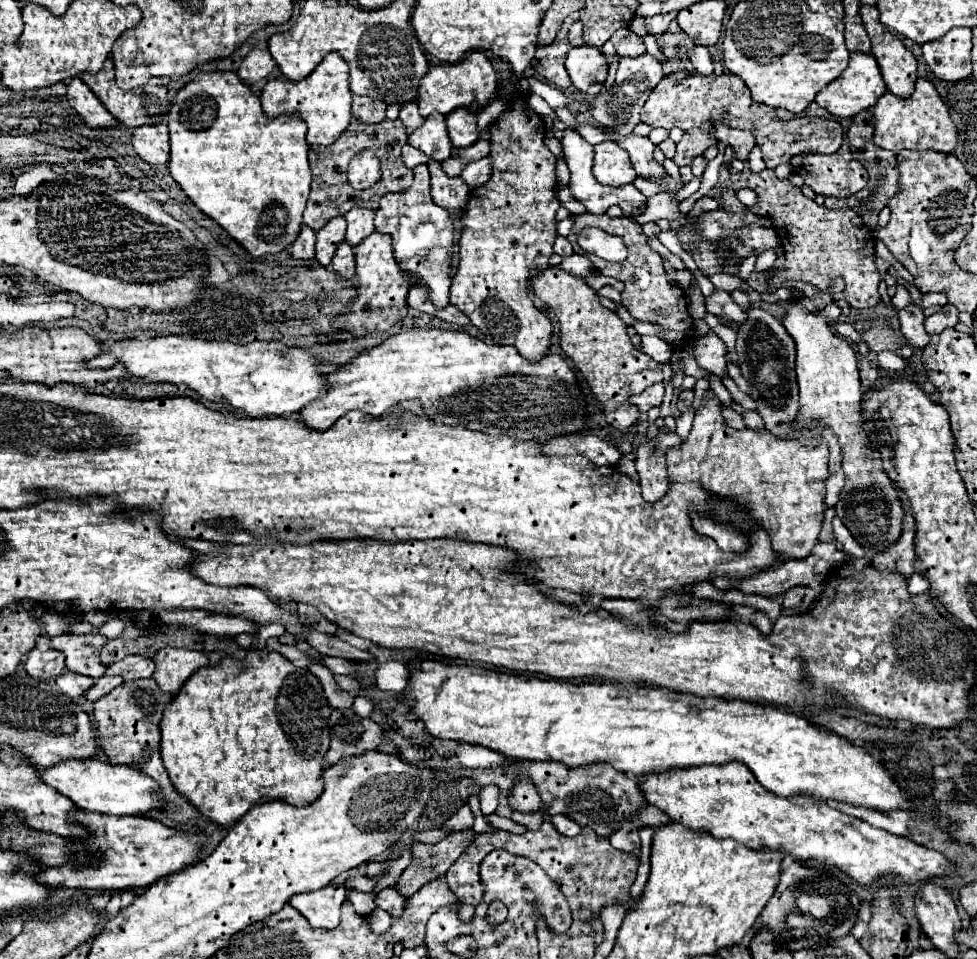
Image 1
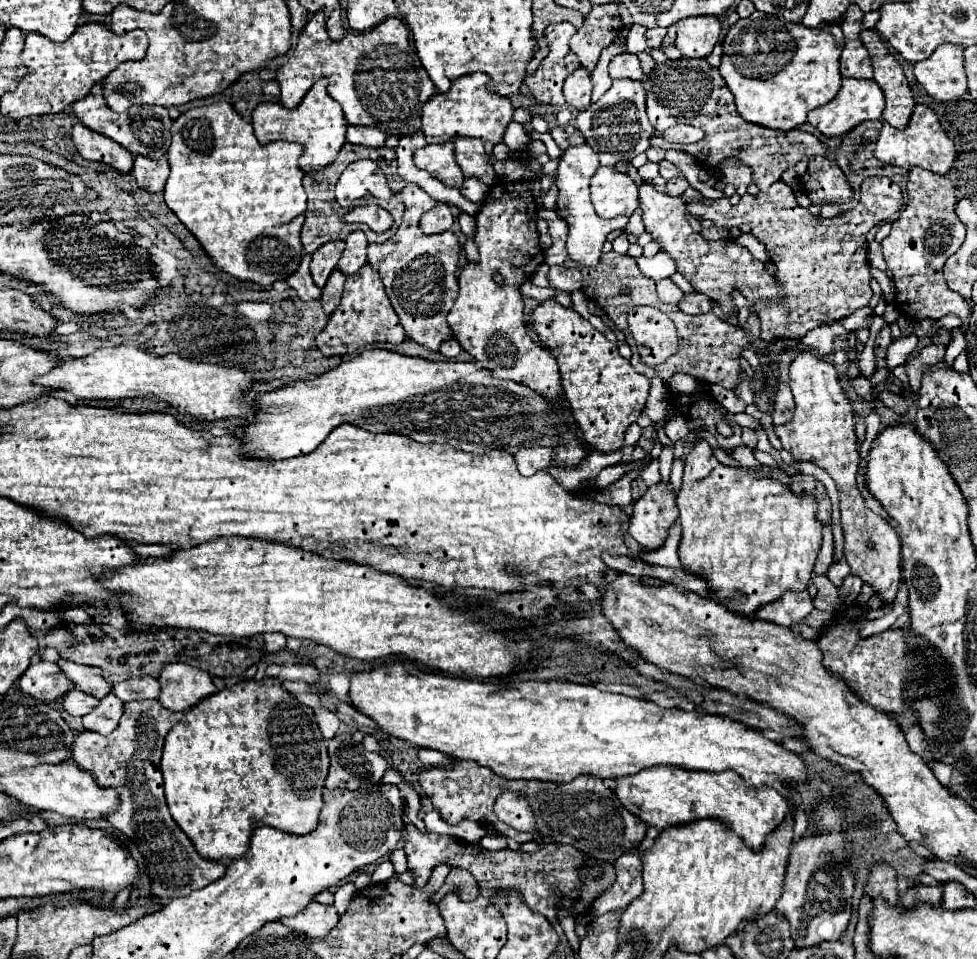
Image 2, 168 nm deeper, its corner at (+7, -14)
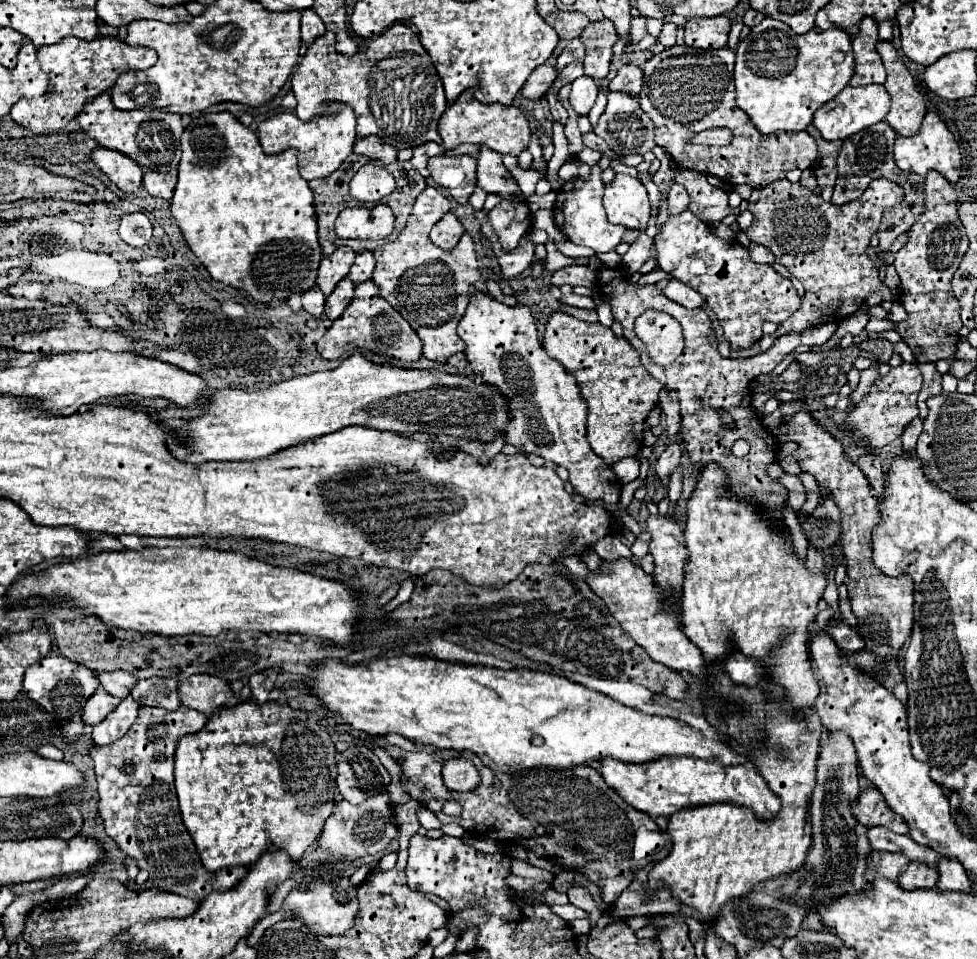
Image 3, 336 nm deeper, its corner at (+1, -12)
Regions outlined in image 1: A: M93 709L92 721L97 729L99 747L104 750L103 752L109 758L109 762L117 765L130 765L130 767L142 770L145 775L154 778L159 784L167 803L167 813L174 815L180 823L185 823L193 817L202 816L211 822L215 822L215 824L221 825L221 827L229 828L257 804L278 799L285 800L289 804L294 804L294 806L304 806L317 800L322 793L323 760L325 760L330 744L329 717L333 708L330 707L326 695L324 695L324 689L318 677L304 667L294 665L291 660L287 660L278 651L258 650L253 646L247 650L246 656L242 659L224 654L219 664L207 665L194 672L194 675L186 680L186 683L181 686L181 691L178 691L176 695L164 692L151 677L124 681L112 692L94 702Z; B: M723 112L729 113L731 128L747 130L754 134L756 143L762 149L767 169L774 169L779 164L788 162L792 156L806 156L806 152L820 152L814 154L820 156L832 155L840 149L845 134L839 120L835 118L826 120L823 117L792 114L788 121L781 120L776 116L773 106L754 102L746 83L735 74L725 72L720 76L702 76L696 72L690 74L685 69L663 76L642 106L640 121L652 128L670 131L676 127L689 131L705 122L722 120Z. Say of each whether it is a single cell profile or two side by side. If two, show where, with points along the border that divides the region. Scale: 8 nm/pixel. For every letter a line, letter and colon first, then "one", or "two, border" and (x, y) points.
A: two, border (173, 695), (161, 712), (158, 725), (159, 754), (171, 783), (200, 815)
B: one

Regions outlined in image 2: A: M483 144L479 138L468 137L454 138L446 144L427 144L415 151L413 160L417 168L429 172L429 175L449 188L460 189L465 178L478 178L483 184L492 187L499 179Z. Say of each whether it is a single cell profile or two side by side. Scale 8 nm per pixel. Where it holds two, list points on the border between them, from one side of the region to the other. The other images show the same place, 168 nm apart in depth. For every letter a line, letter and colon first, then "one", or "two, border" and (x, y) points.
A: two, border (452, 141), (455, 161), (465, 177)

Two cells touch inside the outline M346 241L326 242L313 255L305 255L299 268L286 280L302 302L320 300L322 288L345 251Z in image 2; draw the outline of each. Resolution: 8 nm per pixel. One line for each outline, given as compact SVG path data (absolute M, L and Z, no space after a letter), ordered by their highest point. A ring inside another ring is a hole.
M346 241L326 242L324 246L313 252L313 255L310 255L312 258L310 273L318 288L322 289L333 271L338 269L338 262L345 248Z
M310 255L303 256L299 268L286 280L291 289L295 290L299 300L305 303L320 300L322 295L322 289L315 285L311 277L311 260Z

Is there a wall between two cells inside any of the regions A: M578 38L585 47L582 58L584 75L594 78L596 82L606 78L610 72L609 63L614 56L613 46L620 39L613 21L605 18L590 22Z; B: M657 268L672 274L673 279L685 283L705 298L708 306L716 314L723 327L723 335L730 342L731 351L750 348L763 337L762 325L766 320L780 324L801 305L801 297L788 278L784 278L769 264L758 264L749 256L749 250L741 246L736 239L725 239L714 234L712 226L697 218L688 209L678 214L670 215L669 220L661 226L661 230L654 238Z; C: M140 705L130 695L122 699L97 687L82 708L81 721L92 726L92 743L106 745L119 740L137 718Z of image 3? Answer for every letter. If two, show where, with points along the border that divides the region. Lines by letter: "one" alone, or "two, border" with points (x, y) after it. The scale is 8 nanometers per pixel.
A: one
B: one
C: two, border (121, 699), (115, 707), (92, 727)

